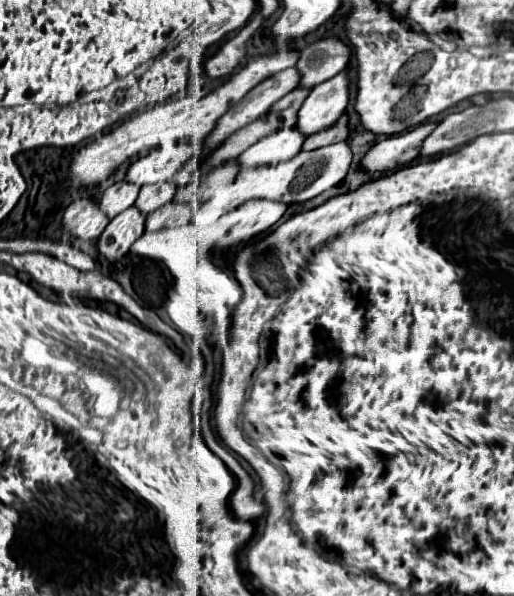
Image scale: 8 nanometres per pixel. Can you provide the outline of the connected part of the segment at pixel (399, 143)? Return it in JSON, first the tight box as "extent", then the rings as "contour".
{"extent":[361,123,437,173],"contour":[[[423,123],[419,127],[413,127],[411,131],[405,131],[403,135],[391,135],[379,139],[363,157],[361,161],[363,169],[373,173],[383,173],[409,165],[421,153],[423,139],[435,127],[437,123]]]}

